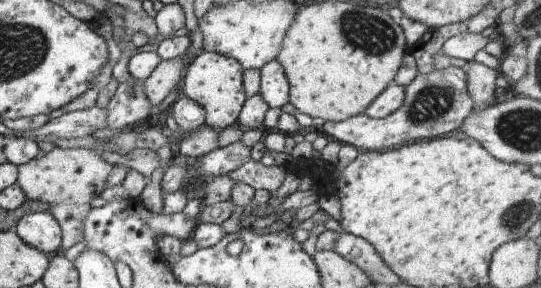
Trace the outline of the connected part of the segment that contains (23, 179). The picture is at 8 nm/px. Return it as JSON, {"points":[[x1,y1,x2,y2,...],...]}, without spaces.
{"points":[[54,147,41,158,34,158,18,166,16,183,21,187,27,199,49,202,48,210,61,225,62,245,65,252,77,242,84,240,84,224,91,202,107,188,107,179,112,167,101,158,100,152,93,147,63,149]]}

